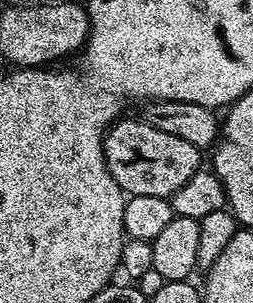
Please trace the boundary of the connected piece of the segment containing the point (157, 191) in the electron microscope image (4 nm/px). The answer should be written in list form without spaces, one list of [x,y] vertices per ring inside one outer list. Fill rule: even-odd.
[[[119,117],[106,131],[102,142],[104,157],[108,171],[112,173],[112,181],[120,185],[127,196],[139,195],[140,197],[164,197],[169,199],[186,184],[188,177],[196,173],[203,166],[203,152],[189,141],[183,141],[161,129],[148,125],[141,117],[126,119]]]

